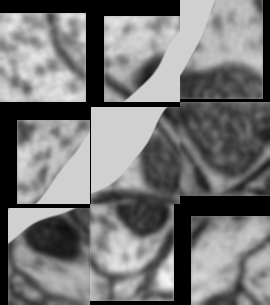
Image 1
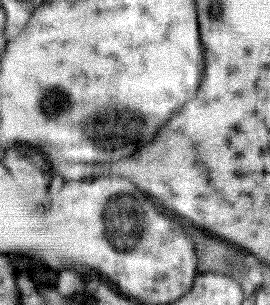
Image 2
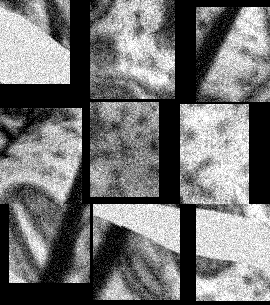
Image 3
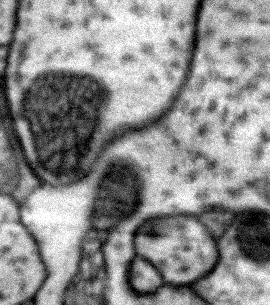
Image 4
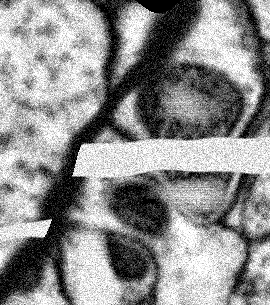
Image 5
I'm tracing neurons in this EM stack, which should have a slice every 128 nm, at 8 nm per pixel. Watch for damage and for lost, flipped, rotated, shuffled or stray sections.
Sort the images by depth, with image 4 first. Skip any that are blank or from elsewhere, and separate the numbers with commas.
4, 5, 1, 3, 2

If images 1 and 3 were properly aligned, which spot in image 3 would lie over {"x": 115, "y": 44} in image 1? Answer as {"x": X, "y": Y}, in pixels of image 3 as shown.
{"x": 221, "y": 66}

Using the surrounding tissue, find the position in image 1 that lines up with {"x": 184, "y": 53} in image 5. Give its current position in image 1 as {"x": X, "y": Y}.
{"x": 227, "y": 55}

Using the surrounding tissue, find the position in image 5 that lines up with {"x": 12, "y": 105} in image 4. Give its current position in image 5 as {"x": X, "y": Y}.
{"x": 254, "y": 110}

